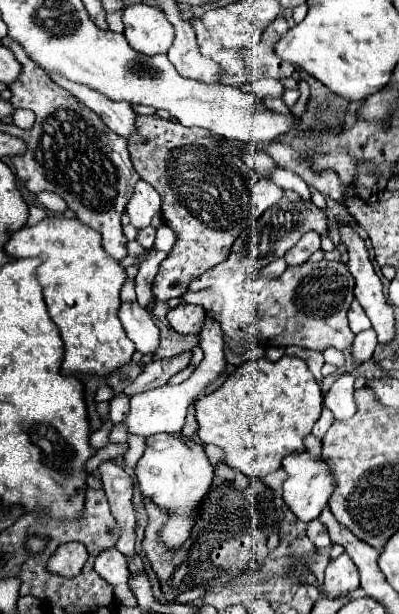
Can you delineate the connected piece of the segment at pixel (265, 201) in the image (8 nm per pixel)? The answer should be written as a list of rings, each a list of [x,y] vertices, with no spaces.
[[[136,115],[136,135],[128,139],[128,151],[140,179],[150,183],[160,193],[164,225],[176,233],[176,243],[160,265],[152,285],[154,297],[162,301],[182,297],[192,279],[222,263],[230,255],[230,247],[238,235],[282,197],[282,189],[278,185],[252,171],[240,157],[224,149],[208,131],[184,127],[176,121],[164,121],[158,115]]]

